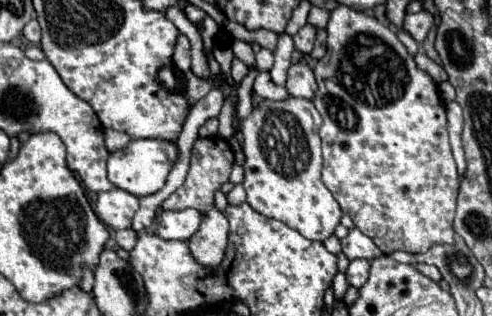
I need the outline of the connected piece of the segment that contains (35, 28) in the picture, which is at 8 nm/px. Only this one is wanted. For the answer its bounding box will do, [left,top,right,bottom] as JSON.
[24,20,40,44]

